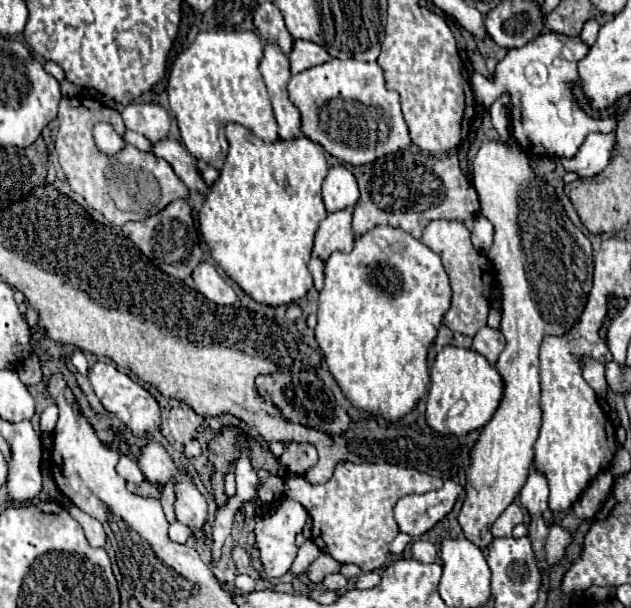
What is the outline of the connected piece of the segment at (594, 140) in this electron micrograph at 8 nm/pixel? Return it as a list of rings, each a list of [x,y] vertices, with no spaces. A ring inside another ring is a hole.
[[[591,132],[579,152],[573,158],[561,158],[561,164],[569,172],[577,172],[583,178],[591,178],[607,168],[615,146],[615,132]]]

